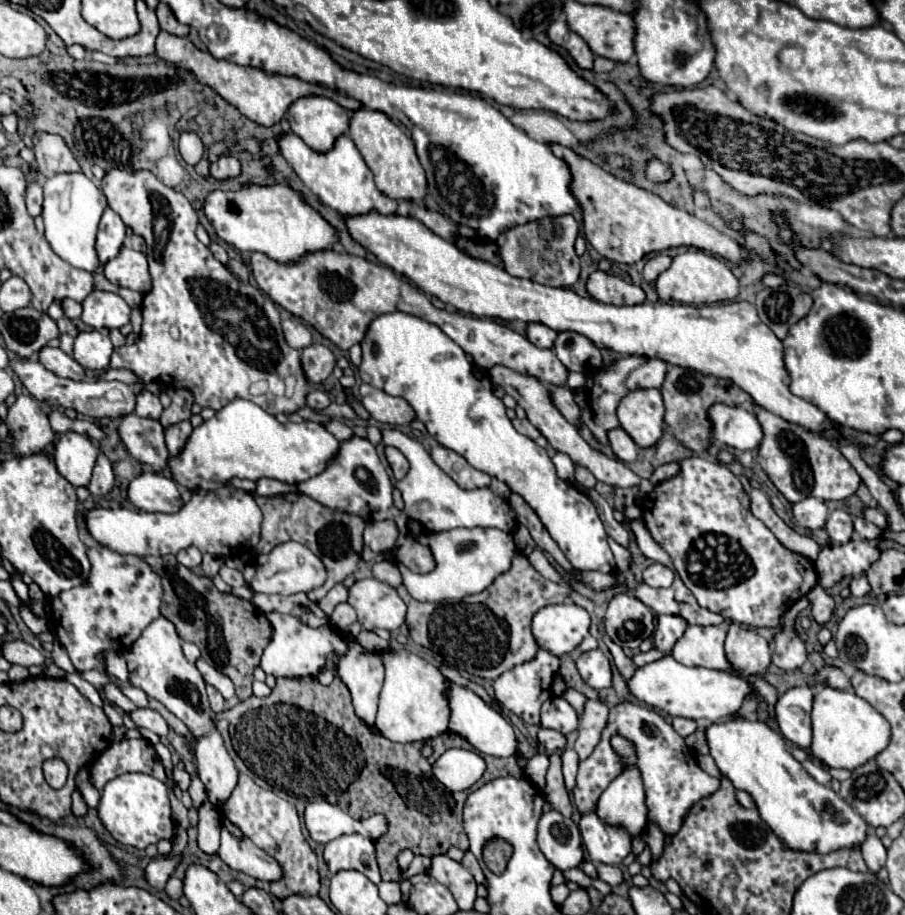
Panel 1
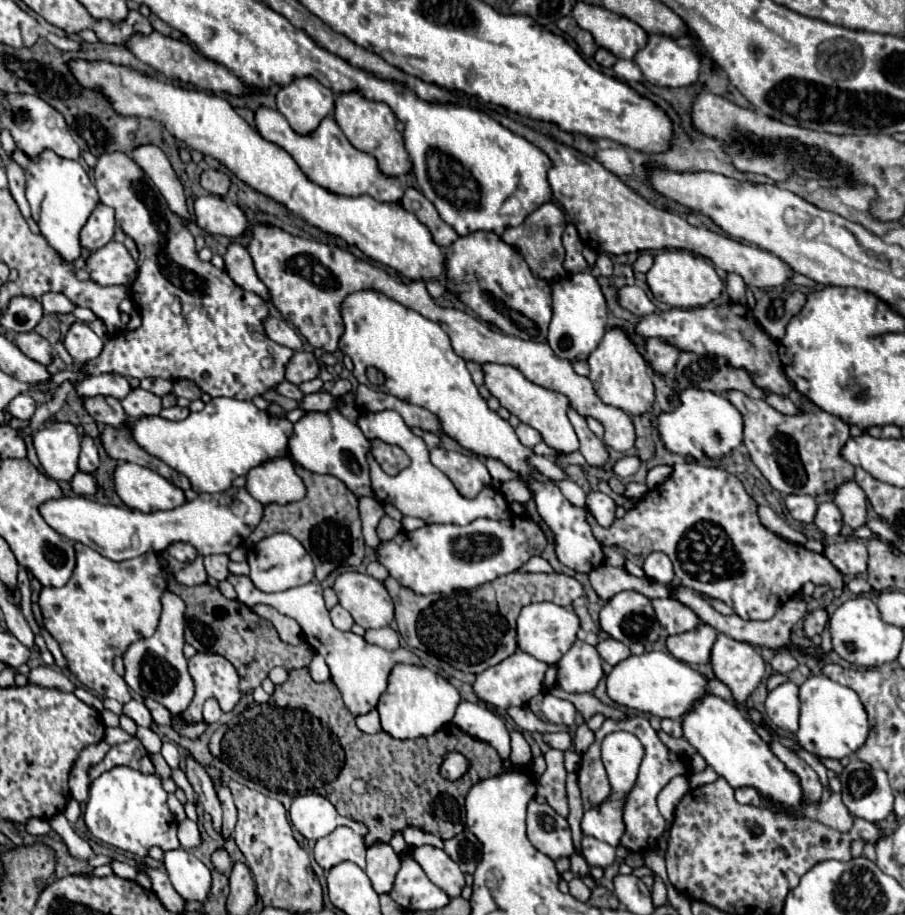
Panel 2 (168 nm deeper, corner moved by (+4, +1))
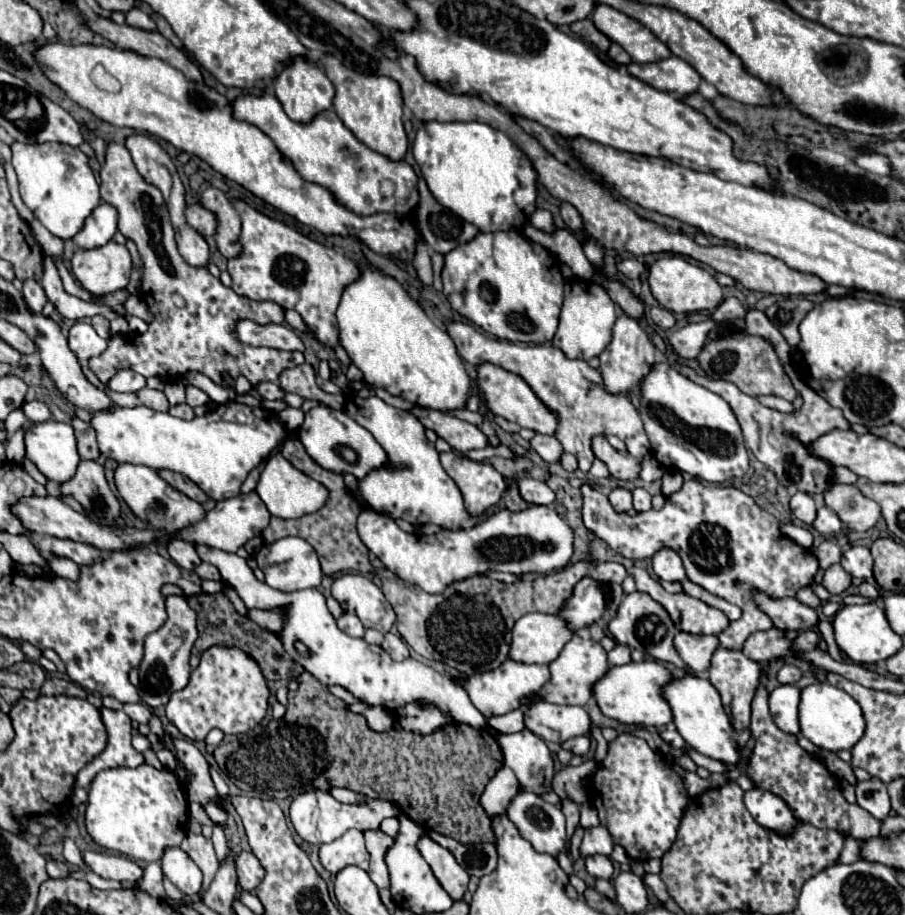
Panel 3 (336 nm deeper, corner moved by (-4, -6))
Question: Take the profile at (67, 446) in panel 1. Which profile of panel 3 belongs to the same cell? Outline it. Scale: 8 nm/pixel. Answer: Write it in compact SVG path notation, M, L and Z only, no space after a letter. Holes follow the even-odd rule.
M55 419L29 423L25 427L25 457L31 459L47 479L57 483L71 479L79 463L73 427Z

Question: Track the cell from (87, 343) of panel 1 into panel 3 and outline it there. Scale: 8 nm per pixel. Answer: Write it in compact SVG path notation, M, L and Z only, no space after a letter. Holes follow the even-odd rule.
M77 321L71 329L69 329L69 349L81 359L87 361L95 355L101 355L107 347L107 341L101 339L95 329L89 323Z

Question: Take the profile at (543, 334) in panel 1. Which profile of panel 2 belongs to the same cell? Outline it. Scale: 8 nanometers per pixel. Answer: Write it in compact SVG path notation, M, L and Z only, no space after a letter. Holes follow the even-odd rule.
M473 232L457 238L445 248L445 274L447 288L459 296L463 304L475 310L485 322L495 324L505 334L521 340L545 342L551 322L551 286L545 280L537 280L525 260L501 244L501 238L493 232Z

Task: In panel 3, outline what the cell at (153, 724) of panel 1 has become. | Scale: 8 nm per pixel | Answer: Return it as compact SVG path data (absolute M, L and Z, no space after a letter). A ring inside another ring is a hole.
M125 703L123 711L137 723L147 723L151 717L151 709L145 703Z

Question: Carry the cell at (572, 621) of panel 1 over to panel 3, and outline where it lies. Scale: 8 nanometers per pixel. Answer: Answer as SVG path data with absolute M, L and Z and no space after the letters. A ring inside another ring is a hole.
M527 613L513 627L509 659L517 663L551 663L573 637L559 615Z

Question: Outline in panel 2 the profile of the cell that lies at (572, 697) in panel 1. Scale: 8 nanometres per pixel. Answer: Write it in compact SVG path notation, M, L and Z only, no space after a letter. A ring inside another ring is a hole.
M581 724L575 732L575 738L573 738L573 744L575 744L575 752L577 754L583 754L585 748L589 748L589 744L593 742L593 732L587 728L587 724Z

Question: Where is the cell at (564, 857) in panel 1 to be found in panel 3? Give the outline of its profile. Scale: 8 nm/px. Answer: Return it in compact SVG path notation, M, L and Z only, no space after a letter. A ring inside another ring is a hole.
M519 791L507 805L507 817L509 821L519 829L519 833L533 845L539 853L557 855L559 851L565 851L565 815L559 807L543 801L539 795L529 791Z

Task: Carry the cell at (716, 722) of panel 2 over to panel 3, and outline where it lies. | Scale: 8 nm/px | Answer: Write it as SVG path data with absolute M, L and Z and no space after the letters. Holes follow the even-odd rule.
M683 673L679 677L673 677L669 683L663 685L663 697L671 707L673 723L679 731L679 735L687 741L689 747L697 749L699 753L725 761L725 763L739 763L741 755L733 747L735 743L735 731L731 727L729 717L723 711L721 697L717 689L711 685L709 679L697 677L693 673Z

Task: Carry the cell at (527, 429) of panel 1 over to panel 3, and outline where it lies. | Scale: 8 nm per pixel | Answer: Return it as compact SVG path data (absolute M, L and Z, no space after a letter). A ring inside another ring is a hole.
M537 433L533 439L531 439L531 447L533 451L537 451L547 463L557 463L561 459L561 455L565 453L563 451L563 445L551 437L551 435L541 435Z

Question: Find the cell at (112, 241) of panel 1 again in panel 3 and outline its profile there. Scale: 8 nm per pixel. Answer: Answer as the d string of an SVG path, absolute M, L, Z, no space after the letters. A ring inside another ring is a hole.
M99 203L85 219L81 231L73 237L73 243L81 249L95 249L113 239L117 231L117 209L109 203Z

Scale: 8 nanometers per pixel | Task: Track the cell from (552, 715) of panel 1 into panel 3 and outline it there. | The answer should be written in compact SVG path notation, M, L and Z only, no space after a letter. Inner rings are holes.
M539 701L525 711L525 727L545 741L565 743L571 737L589 735L591 721L583 707L559 707Z

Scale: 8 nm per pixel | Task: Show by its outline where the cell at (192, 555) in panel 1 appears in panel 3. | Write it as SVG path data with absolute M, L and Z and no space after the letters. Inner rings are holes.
M169 539L167 551L169 551L171 559L173 559L179 567L183 567L183 569L189 569L189 571L191 571L191 569L195 569L195 567L201 563L195 547L193 547L191 543L183 541L183 539Z

